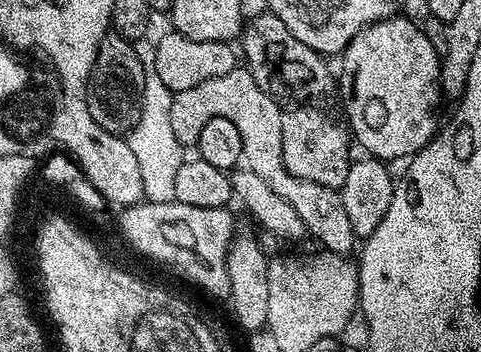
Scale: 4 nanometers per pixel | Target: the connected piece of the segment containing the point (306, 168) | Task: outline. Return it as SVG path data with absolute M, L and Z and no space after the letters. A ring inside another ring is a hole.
M301 103L295 107L285 108L282 112L282 159L286 171L298 179L306 179L318 183L327 189L339 189L346 183L346 175L350 164L348 157L348 141L350 145L350 133L343 124L339 125L334 118L322 110L316 109L315 104Z

